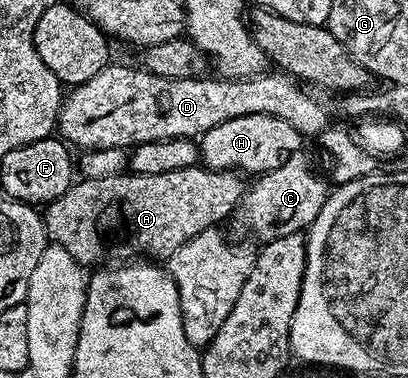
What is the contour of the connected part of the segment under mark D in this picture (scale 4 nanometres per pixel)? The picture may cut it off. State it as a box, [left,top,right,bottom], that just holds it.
[57,64,329,151]

